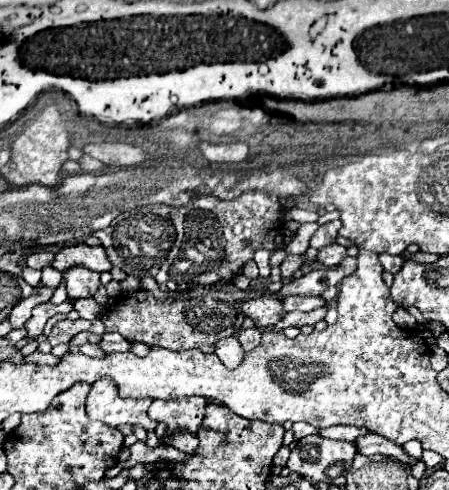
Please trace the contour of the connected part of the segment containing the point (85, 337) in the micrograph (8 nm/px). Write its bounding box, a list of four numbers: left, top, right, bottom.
[70,333,100,349]

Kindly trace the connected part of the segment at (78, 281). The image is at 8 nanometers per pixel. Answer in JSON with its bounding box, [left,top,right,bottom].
[62,267,100,299]

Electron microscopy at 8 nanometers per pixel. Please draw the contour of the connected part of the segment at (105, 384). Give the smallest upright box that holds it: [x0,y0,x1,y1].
[86,377,156,431]

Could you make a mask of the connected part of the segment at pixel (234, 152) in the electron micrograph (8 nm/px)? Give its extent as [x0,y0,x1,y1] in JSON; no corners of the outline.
[200,143,248,163]

